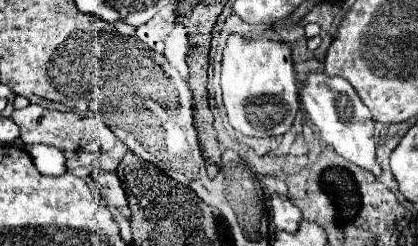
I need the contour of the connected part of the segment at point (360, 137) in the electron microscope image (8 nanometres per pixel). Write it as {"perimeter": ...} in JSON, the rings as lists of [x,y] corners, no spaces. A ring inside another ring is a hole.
{"perimeter":[[[312,70],[308,72],[304,88],[300,90],[300,102],[314,126],[320,130],[324,142],[328,142],[346,160],[374,172],[374,176],[380,176],[382,170],[374,158],[374,120],[368,106],[364,106],[360,96],[356,96],[356,90],[352,84],[348,84],[348,80]]]}

